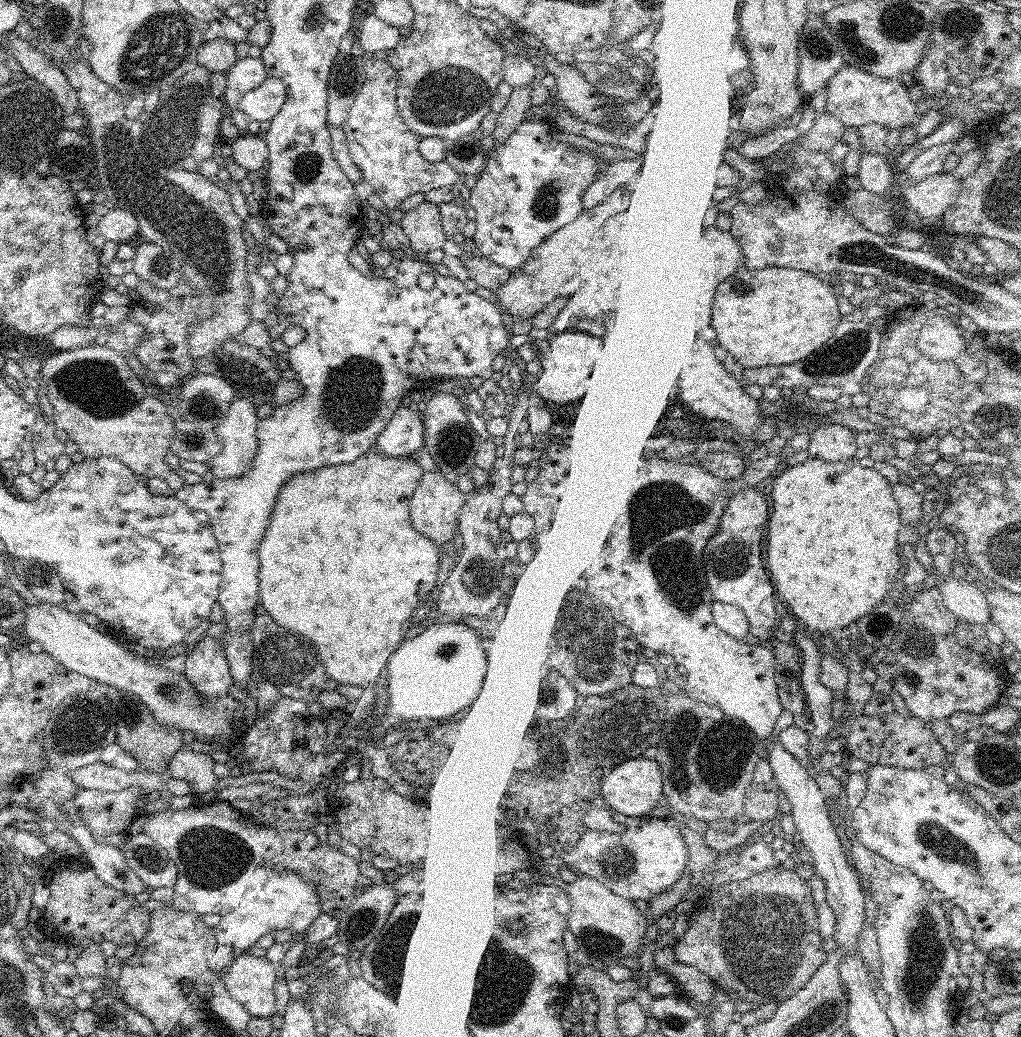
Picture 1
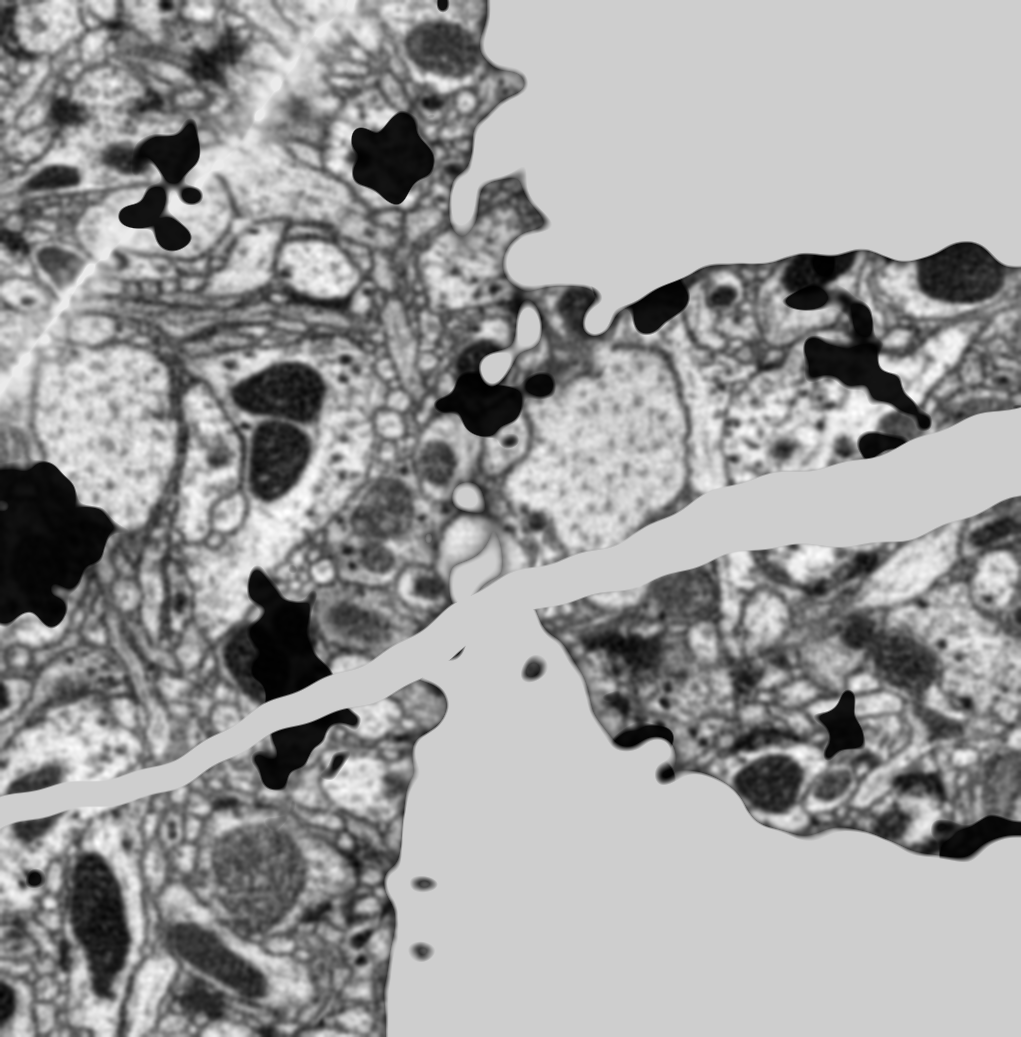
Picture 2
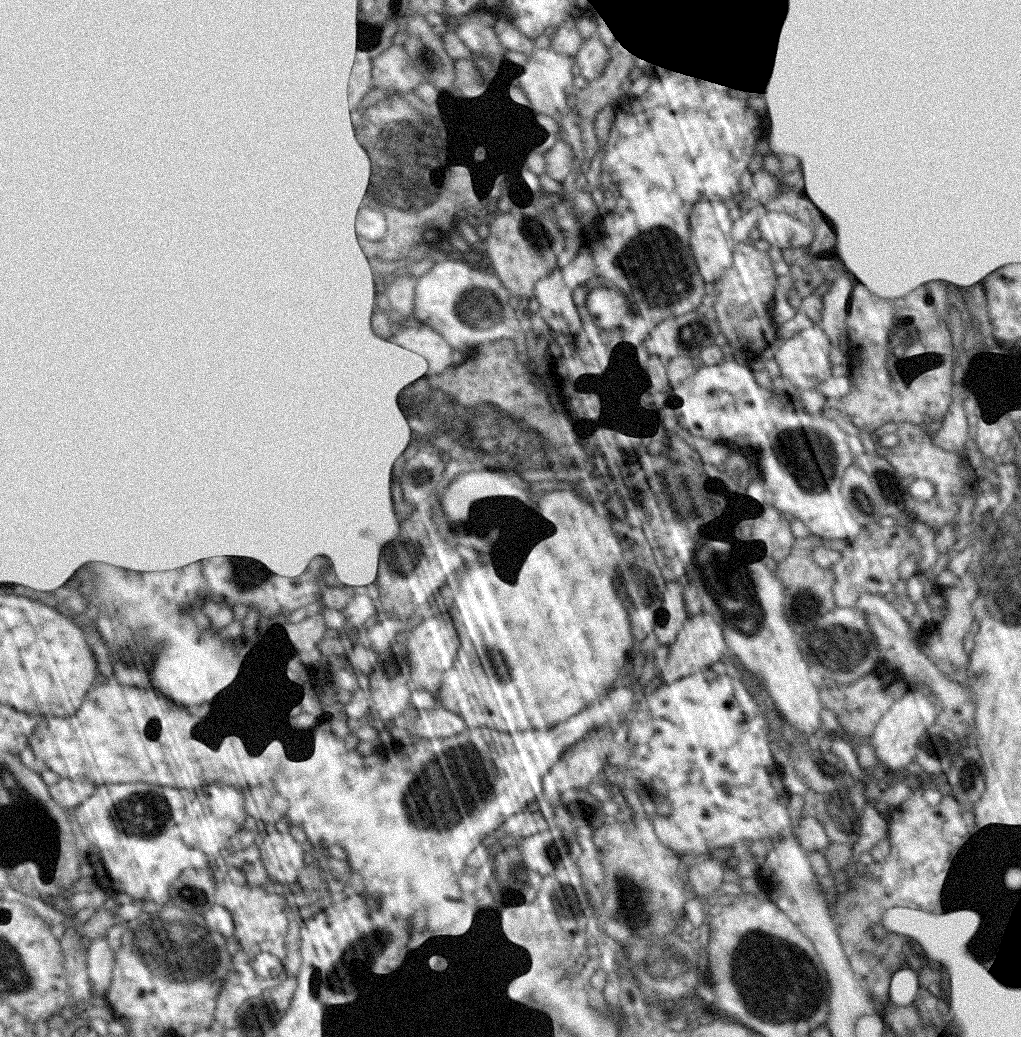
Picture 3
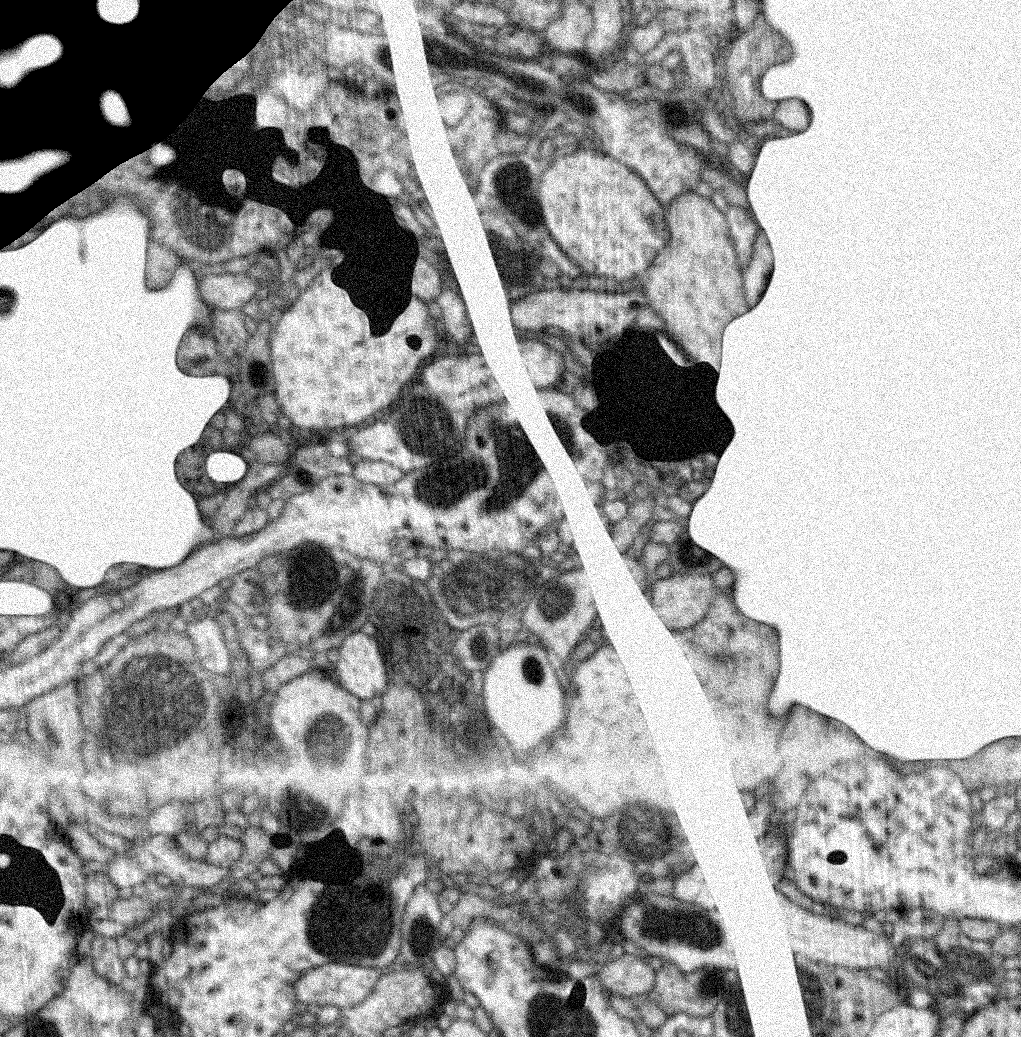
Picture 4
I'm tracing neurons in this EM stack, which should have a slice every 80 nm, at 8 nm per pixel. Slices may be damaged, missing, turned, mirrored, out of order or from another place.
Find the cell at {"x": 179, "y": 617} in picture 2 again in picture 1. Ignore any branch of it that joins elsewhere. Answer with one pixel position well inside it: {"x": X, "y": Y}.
{"x": 786, "y": 660}

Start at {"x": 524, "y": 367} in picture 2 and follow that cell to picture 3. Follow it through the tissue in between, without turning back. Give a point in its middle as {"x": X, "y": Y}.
{"x": 432, "y": 724}

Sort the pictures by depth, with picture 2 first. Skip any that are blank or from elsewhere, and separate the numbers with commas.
2, 1, 4, 3

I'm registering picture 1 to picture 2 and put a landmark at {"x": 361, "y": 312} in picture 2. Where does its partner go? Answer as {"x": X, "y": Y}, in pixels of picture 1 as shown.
{"x": 535, "y": 411}

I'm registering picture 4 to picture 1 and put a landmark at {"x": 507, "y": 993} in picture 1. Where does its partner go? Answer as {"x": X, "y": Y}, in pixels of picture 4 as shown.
{"x": 332, "y": 912}

